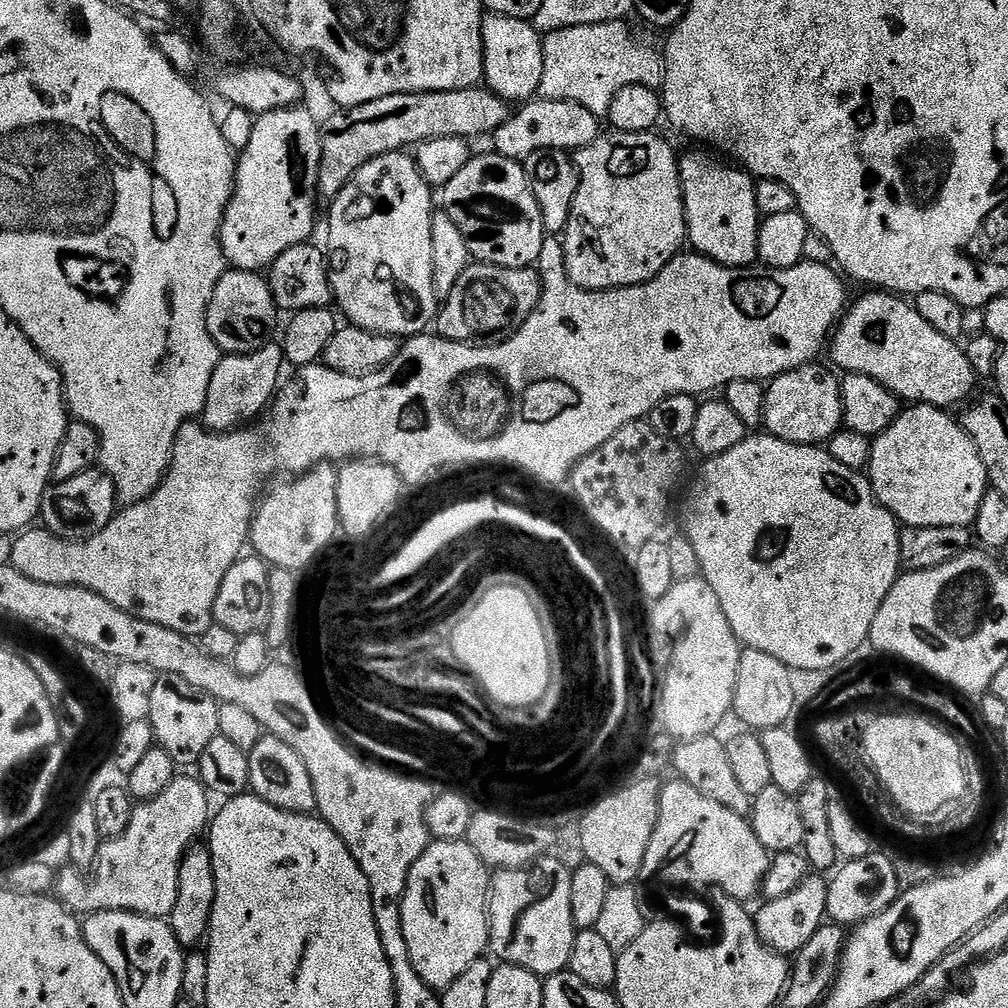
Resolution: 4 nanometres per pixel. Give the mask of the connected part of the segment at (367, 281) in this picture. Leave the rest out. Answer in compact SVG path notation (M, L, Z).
M407 151L387 152L362 166L350 182L331 201L328 212L326 263L332 283L334 304L349 325L381 332L387 336L418 336L438 315L438 297L434 290L434 254L432 253L433 189L424 180L415 159Z

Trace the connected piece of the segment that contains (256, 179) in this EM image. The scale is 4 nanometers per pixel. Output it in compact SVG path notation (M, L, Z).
M304 106L279 108L255 117L253 124L244 153L241 151L236 161L236 184L222 218L220 245L225 261L233 269L263 273L290 246L313 239L322 124Z

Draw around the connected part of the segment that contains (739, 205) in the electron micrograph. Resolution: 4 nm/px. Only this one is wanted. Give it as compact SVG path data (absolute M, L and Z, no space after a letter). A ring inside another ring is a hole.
M688 152L679 157L680 181L684 195L684 213L688 227L687 243L693 244L701 256L708 256L714 262L727 268L747 268L758 260L758 234L762 219L756 201L756 180L735 163L723 164L704 152Z

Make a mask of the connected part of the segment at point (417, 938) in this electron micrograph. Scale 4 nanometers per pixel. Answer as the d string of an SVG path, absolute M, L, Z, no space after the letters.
M432 840L427 850L408 871L404 897L400 903L402 934L406 938L406 950L414 970L432 988L449 988L461 974L489 951L488 942L488 894L490 868L463 840Z

